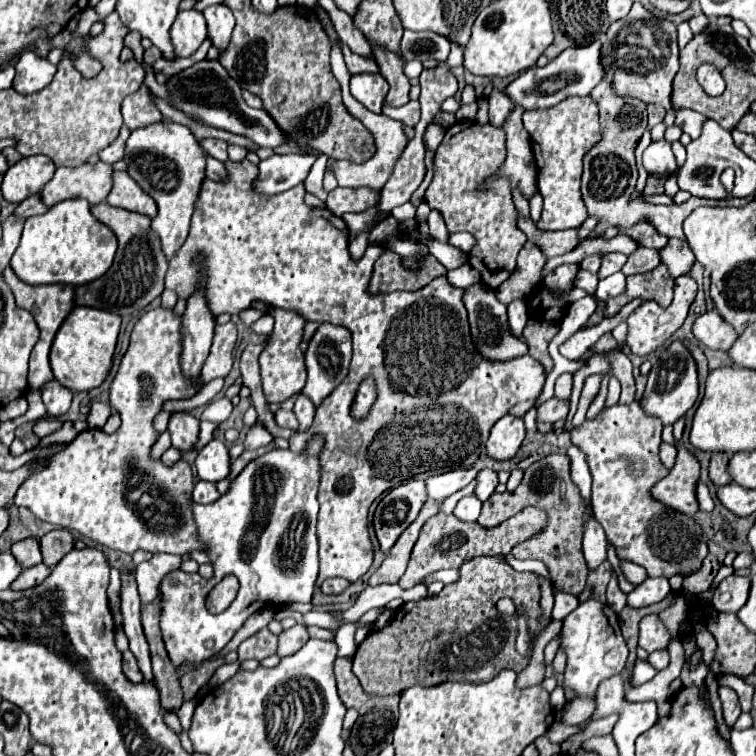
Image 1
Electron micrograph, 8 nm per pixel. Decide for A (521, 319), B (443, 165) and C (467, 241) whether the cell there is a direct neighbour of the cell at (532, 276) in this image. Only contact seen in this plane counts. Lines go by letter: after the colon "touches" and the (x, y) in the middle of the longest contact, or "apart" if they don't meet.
A: touches (515, 299)
B: touches (515, 266)
C: apart

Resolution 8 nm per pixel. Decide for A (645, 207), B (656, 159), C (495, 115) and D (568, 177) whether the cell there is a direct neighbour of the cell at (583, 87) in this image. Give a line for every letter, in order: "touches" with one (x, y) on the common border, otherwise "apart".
A: touches (598, 83)
B: apart
C: touches (509, 98)
D: touches (558, 103)

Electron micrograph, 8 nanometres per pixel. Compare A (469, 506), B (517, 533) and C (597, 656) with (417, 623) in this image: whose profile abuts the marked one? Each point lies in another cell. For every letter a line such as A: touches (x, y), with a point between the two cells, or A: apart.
A: apart
B: touches (481, 555)
C: apart

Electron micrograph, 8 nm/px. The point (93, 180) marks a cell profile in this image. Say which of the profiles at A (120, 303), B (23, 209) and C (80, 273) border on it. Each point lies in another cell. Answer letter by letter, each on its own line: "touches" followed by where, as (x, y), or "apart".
A: touches (98, 203)
B: touches (42, 202)
C: touches (71, 198)

